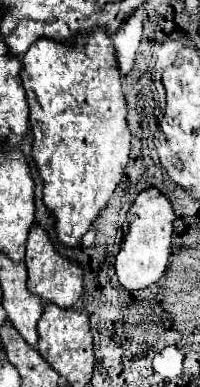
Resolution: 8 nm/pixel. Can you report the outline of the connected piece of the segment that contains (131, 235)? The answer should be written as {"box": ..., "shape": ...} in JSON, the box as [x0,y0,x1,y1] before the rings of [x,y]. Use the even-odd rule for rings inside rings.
{"box":[115,188,175,290],"shape":[[[145,188],[135,198],[133,206],[127,212],[127,220],[123,224],[123,242],[117,254],[117,262],[115,262],[119,282],[127,290],[147,288],[149,284],[155,284],[163,276],[169,264],[169,254],[171,254],[173,222],[175,222],[173,206],[161,190]]]}

